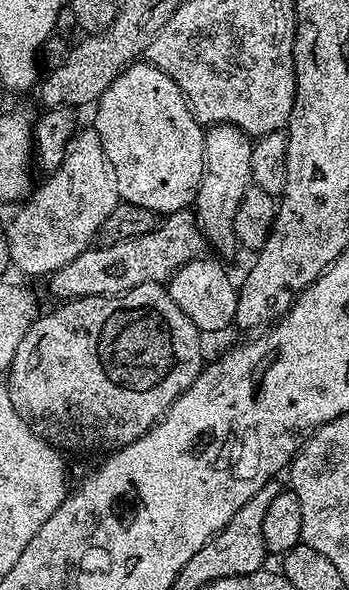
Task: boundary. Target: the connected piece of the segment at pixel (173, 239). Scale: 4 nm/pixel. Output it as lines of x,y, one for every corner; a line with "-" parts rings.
192,210
172,211
158,222
157,228
151,233
143,233
139,237
124,239
118,243
90,246
88,251
79,253
75,261
63,265
63,269
54,271
48,276
49,291
57,298
57,301
70,299
82,299
92,295
119,295
122,291
130,291
144,283
168,284
169,279
183,265
187,265
192,259
200,259
206,254
207,244
205,235
201,231
201,225
197,222
196,214

